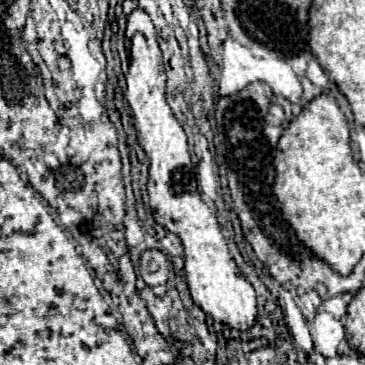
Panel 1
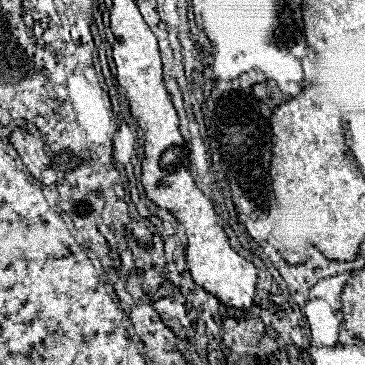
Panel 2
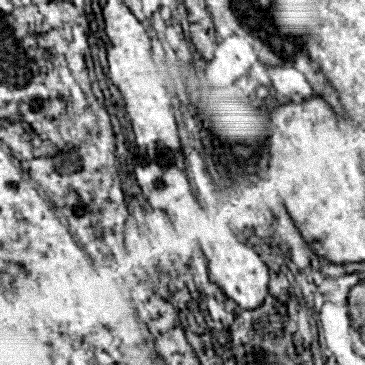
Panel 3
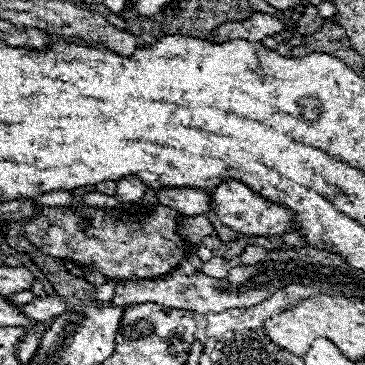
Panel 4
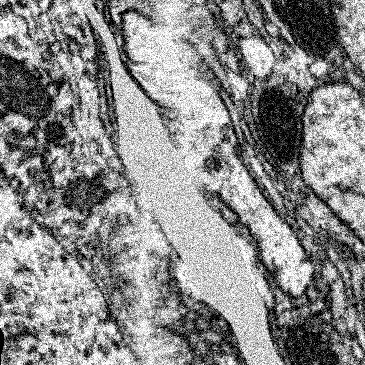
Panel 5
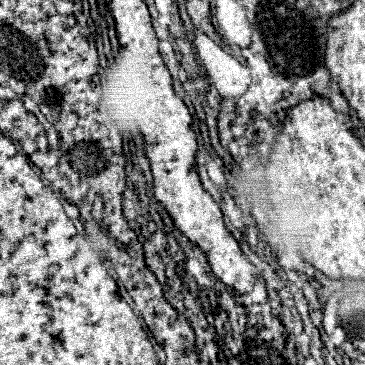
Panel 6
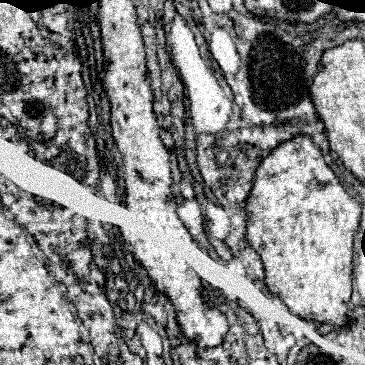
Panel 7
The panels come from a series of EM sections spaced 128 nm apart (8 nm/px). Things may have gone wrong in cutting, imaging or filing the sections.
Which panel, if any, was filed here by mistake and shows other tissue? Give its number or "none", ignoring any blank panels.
4

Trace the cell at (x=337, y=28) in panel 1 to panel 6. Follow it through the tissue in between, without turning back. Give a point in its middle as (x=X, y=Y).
(x=361, y=55)

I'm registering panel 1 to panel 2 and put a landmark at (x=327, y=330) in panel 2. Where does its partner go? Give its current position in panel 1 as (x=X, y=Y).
(x=331, y=351)

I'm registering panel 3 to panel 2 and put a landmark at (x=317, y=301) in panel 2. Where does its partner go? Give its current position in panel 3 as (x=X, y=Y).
(x=323, y=299)

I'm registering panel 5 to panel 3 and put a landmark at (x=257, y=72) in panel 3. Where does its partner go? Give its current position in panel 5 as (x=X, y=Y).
(x=289, y=55)

